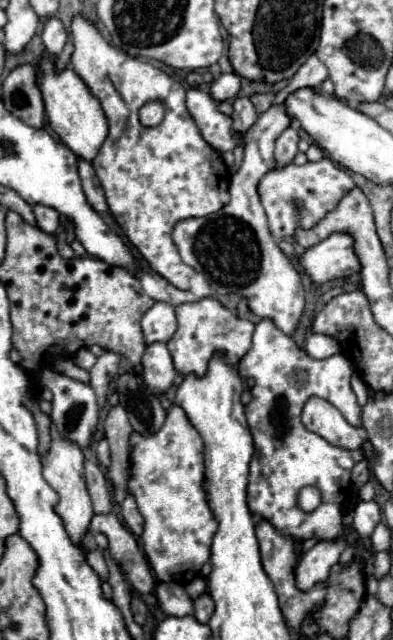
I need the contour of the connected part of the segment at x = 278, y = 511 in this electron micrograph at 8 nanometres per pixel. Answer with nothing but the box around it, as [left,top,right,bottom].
[238,319,360,539]

